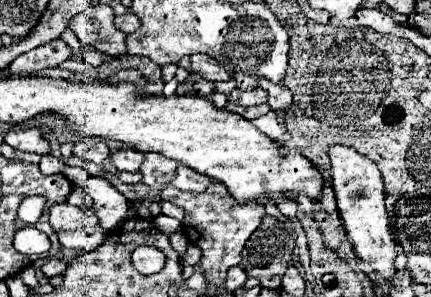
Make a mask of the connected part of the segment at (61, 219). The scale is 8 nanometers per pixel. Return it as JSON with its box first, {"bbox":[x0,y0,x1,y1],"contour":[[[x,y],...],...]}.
{"bbox":[50,201,84,231],"contour":[[[64,201],[64,203],[58,203],[50,209],[50,225],[54,227],[54,231],[84,229],[84,215],[78,207]]]}

